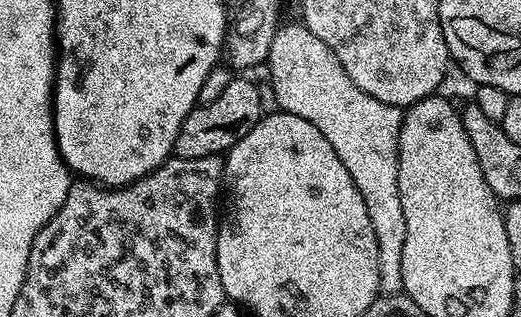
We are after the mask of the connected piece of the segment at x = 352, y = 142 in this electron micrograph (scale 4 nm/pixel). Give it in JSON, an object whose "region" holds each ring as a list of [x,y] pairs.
{"region":[[[280,29],[277,37],[273,37],[273,49],[266,62],[271,66],[271,91],[275,94],[275,107],[288,111],[297,117],[305,117],[309,125],[317,128],[325,141],[333,145],[333,153],[341,157],[341,165],[349,169],[349,177],[353,177],[353,185],[357,185],[357,193],[361,193],[361,201],[365,201],[365,210],[369,213],[369,221],[373,221],[373,233],[377,237],[377,261],[379,262],[379,289],[384,295],[398,295],[403,291],[401,281],[401,252],[405,250],[405,212],[401,209],[401,189],[397,189],[397,161],[399,160],[399,134],[403,124],[404,108],[385,105],[377,101],[377,97],[369,97],[353,81],[349,81],[349,73],[341,69],[341,61],[319,40],[314,33],[306,29],[287,31]]]}

